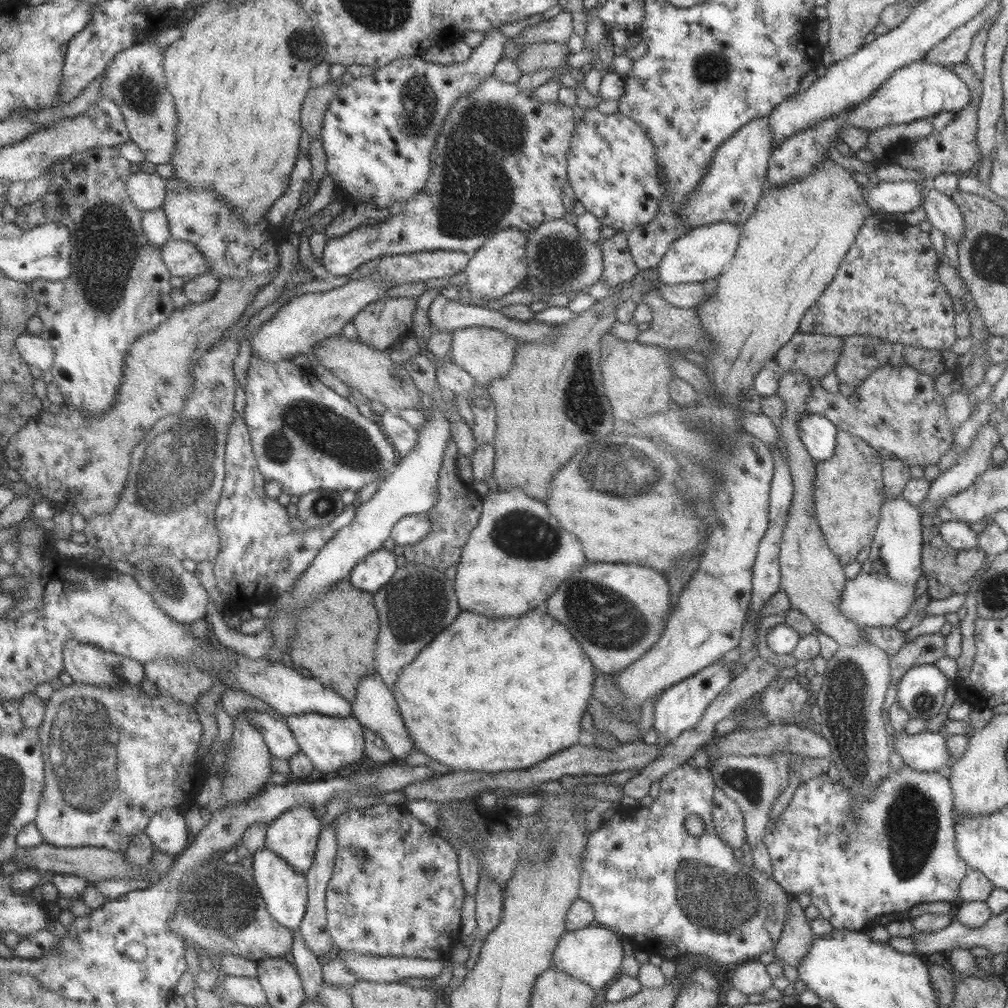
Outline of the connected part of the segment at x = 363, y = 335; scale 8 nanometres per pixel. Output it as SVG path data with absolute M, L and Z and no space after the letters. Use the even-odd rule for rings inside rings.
M397 296L397 298L383 298L371 302L352 322L357 328L359 340L377 350L384 351L389 348L395 340L405 337L411 333L411 314L416 307L416 300Z

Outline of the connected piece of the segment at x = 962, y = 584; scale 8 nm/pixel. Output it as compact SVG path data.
M922 528L922 576L927 581L926 591L931 599L943 599L951 595L969 593L969 580L977 575L983 568L986 560L981 549L975 547L970 550L955 551L951 549L939 535L939 528Z

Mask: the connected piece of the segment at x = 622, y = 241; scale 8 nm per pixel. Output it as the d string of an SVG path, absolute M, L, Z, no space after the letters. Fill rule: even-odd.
M615 231L613 236L600 244L602 271L600 279L611 288L622 282L631 281L638 273L633 257L628 249L628 231Z

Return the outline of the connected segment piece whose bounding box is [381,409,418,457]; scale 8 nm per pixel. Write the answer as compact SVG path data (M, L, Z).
M385 409L382 412L383 434L391 439L399 456L405 456L410 448L415 446L418 431L414 430L405 420L401 419L393 410Z

